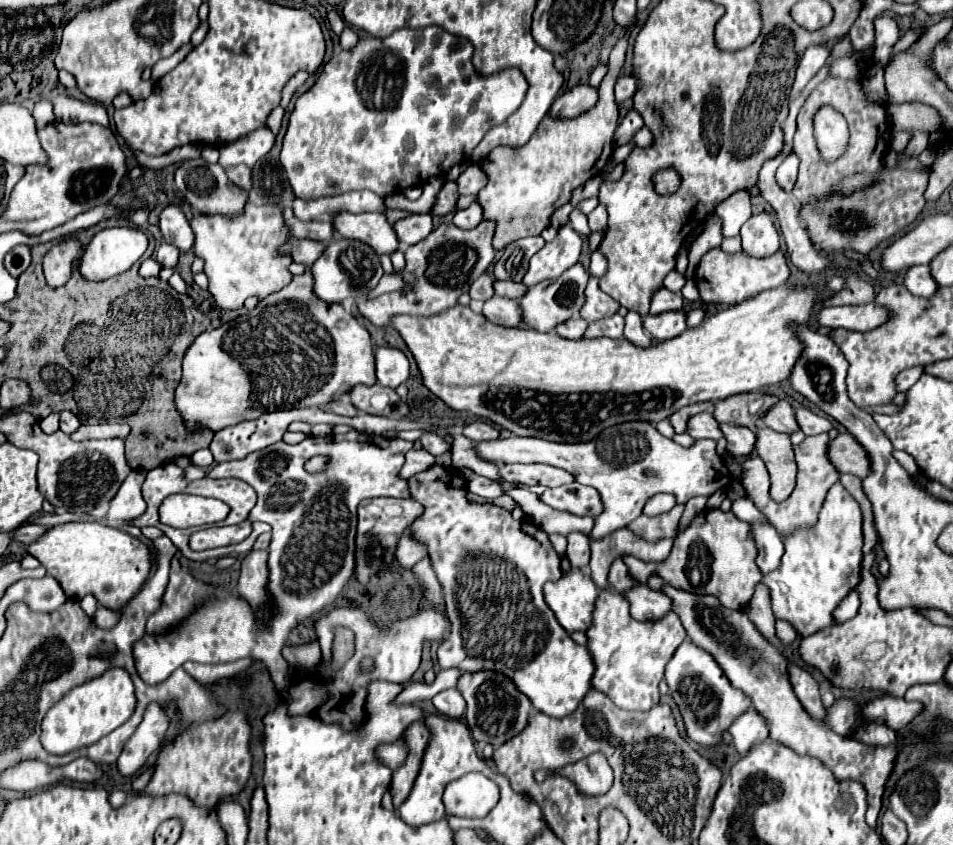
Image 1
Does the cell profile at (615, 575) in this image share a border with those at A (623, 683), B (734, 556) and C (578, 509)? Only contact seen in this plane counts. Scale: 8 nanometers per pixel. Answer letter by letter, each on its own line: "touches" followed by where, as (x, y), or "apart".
A: touches (616, 590)
B: touches (629, 572)
C: apart

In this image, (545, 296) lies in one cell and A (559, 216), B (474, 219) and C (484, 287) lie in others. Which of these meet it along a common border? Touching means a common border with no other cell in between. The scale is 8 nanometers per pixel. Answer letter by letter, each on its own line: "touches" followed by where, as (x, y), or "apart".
A: apart
B: apart
C: apart

